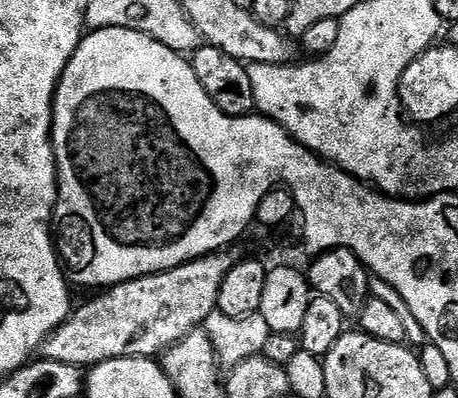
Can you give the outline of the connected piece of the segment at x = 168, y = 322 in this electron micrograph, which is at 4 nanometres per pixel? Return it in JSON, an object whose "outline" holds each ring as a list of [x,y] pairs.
{"outline":[[[234,250],[211,252],[208,256],[190,260],[178,268],[169,268],[167,272],[153,272],[151,276],[141,276],[105,289],[101,294],[95,295],[98,296],[95,300],[86,300],[79,308],[77,305],[71,311],[70,317],[42,343],[41,359],[64,362],[68,366],[89,370],[96,364],[116,358],[154,358],[165,353],[168,347],[182,340],[188,333],[199,331],[218,312],[220,286],[224,286],[228,270],[232,270],[232,266],[236,266],[239,259],[239,253],[234,253]]]}

